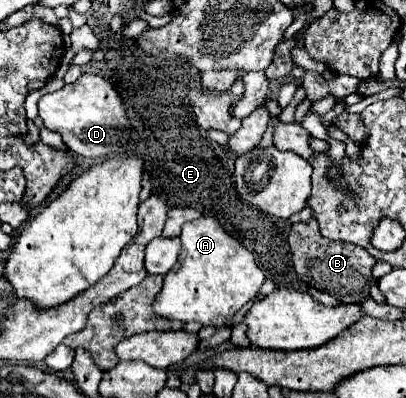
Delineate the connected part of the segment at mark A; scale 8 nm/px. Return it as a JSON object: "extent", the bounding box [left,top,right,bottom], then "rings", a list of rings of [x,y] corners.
{"extent":[153,217,263,325],"rings":[[[201,217],[197,221],[185,223],[181,231],[181,253],[175,267],[165,275],[163,289],[153,303],[153,311],[165,319],[175,321],[199,321],[203,325],[227,325],[227,319],[233,317],[243,305],[247,305],[263,285],[263,271],[255,263],[255,257],[245,249],[237,239],[233,239],[213,217]]]}

